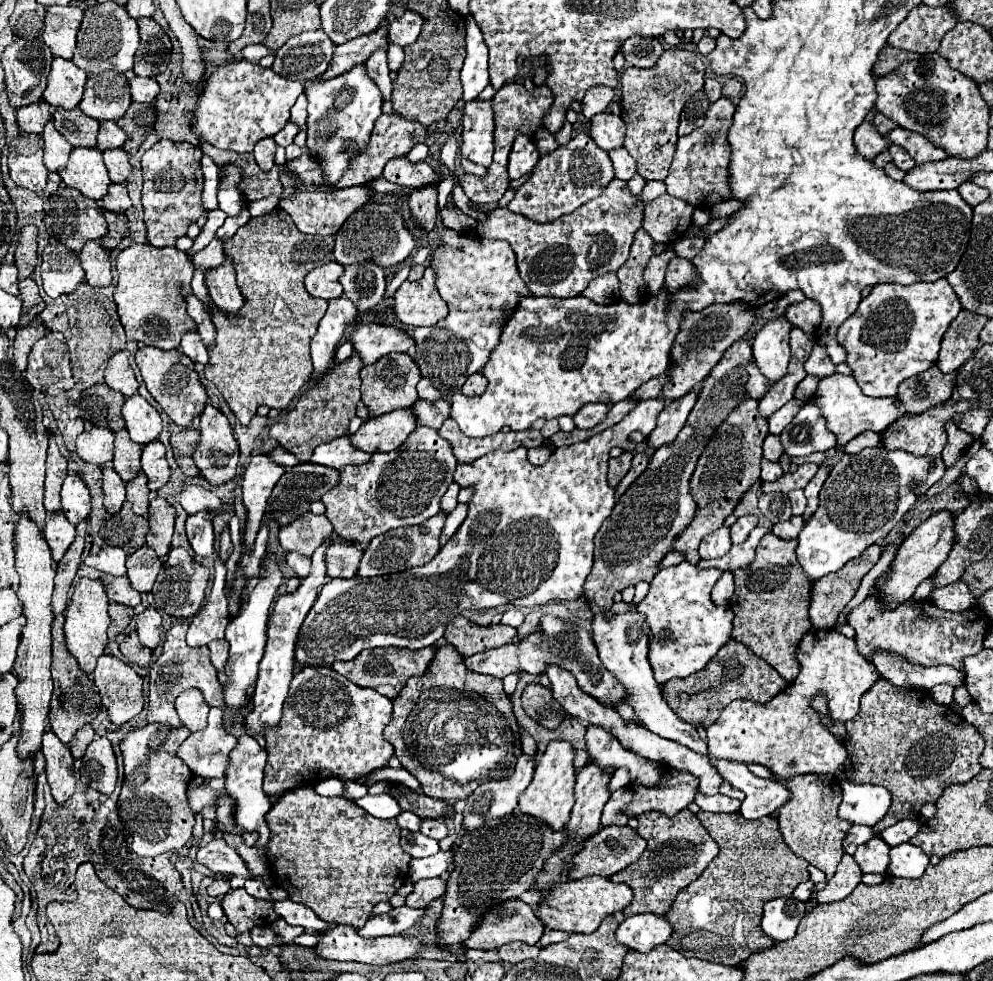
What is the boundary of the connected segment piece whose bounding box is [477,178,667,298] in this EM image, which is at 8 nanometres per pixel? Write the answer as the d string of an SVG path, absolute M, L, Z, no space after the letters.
M613 178L601 196L583 204L581 208L563 216L561 220L555 220L549 224L537 224L533 220L527 220L521 214L509 212L507 208L495 208L493 212L489 212L489 218L483 224L481 222L477 224L477 232L481 238L497 238L497 240L505 240L511 244L513 252L517 254L517 266L519 266L521 278L527 284L527 288L531 290L531 294L571 298L571 296L579 296L593 278L603 276L607 272L617 272L625 264L625 260L629 258L629 248L631 248L633 236L639 228L643 228L645 204L653 202L655 198L659 198L663 194L667 194L665 182L653 182L651 180L643 186L641 194L635 196L629 190L625 180Z

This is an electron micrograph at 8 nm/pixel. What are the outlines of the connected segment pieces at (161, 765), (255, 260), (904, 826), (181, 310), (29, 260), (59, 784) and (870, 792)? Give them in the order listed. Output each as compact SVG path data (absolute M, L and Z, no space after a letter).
M147 724L133 730L123 742L125 780L119 794L119 818L147 850L175 850L183 848L191 838L195 814L187 804L185 790L193 778L189 766L177 756L177 748L191 732L183 726L169 728L165 724Z
M283 210L251 218L233 238L225 242L225 254L233 260L237 286L245 298L241 318L225 316L211 306L211 317L217 328L217 342L209 350L205 376L227 400L241 424L249 424L261 404L285 410L309 382L313 364L309 342L317 324L327 310L325 300L311 298L303 278L333 260L335 238L311 236L297 230Z
M901 820L895 826L885 828L879 836L889 844L889 846L899 846L901 842L909 842L911 836L915 836L915 832L919 832L921 824L917 820Z
M131 244L117 256L117 288L115 288L115 304L125 328L127 338L135 338L145 346L155 346L159 350L179 348L183 334L193 332L195 324L185 308L185 294L191 294L191 278L195 268L189 256L177 248L155 248L151 244Z
M25 226L15 250L15 264L19 268L19 280L25 280L33 274L37 266L37 226Z
M47 730L43 736L41 752L45 754L45 772L47 782L51 786L53 798L57 804L63 804L75 790L75 776L73 776L73 756L67 744L63 744L53 730Z
M841 778L841 790L843 800L839 804L839 818L851 824L875 826L889 810L891 796L881 786L851 784L847 778Z

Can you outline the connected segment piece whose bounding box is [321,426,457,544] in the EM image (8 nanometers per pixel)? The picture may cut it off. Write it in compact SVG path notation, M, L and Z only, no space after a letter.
M417 426L401 448L391 452L375 452L369 462L361 466L345 466L341 468L341 482L337 488L327 492L321 500L327 508L325 516L331 520L335 532L343 540L351 540L357 544L369 544L375 536L401 526L423 524L431 516L441 510L441 498L447 492L447 486L453 482L457 460L451 452L451 444L443 440L435 428Z

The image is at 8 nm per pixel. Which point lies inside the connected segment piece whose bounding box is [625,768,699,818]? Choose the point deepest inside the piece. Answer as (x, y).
(678, 789)

